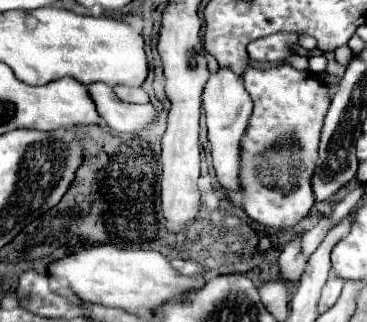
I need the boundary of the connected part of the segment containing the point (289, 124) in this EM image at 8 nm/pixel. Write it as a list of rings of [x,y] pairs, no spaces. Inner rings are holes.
[[[290,65],[274,69],[254,69],[248,67],[244,73],[244,85],[254,101],[254,111],[248,121],[248,129],[240,141],[240,199],[244,211],[262,225],[268,227],[292,227],[304,219],[314,205],[312,173],[318,159],[318,143],[322,133],[322,123],[330,107],[328,85],[310,71],[298,71]],[[278,139],[286,139],[286,151],[270,151]]]

